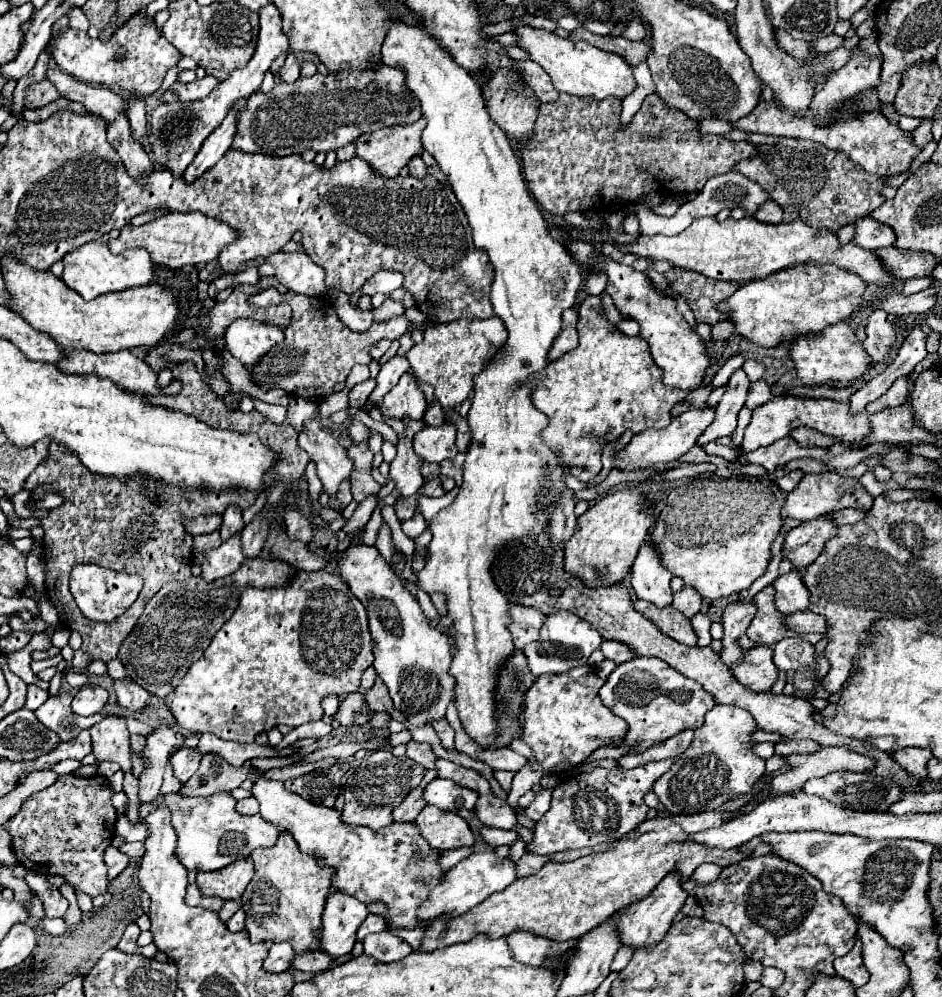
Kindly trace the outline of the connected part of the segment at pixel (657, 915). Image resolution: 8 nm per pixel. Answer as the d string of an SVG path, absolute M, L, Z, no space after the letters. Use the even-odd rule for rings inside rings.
M669 873L655 889L649 897L629 905L623 909L623 915L621 919L617 921L617 927L621 929L621 941L623 945L631 945L635 949L639 949L641 945L653 945L657 943L671 927L673 923L673 917L681 911L685 899L687 899L687 891L683 889L683 881L681 881L681 875L679 873Z

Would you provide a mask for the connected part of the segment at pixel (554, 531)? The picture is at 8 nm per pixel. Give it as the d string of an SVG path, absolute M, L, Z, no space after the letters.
M565 489L563 493L563 501L561 505L557 507L557 511L553 513L553 523L549 527L549 535L551 535L551 545L557 547L557 545L565 545L571 535L575 533L575 527L577 527L577 515L575 515L575 497L573 497L573 491L571 489Z

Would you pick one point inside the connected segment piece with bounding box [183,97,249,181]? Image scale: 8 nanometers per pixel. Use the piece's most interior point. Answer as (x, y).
(220, 140)

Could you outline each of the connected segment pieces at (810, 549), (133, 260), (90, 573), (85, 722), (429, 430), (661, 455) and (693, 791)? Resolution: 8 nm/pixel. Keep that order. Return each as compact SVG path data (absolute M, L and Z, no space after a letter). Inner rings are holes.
M829 515L809 519L793 527L783 543L783 557L787 557L797 569L813 563L823 551L825 543L837 535L837 523Z
M101 241L81 245L79 249L65 255L63 263L65 263L65 271L63 271L61 279L85 299L95 299L103 293L125 291L131 287L147 285L147 283L151 283L153 273L155 273L151 257L149 257L149 253L145 253L145 249L129 249L125 253L113 255L105 245L101 245Z
M77 565L71 571L69 587L85 617L91 617L91 621L113 621L121 613L125 613L125 609L137 599L143 587L143 579L121 571L111 571L99 565Z
M59 693L51 695L37 711L35 715L39 721L47 727L59 733L61 741L69 741L79 735L79 731L93 727L97 721L103 719L101 713L91 715L91 717L77 717L71 711L71 693Z
M453 425L425 427L413 437L413 451L425 463L441 463L443 459L453 459L457 455L455 429Z
M689 407L683 415L675 417L667 427L663 427L663 429L647 429L643 433L633 435L631 443L613 461L613 467L615 469L639 467L639 465L651 467L655 463L669 463L669 461L679 459L681 455L685 455L695 445L695 439L709 427L709 423L713 421L713 409L715 407L703 407L703 409Z
M715 705L707 715L703 727L695 731L691 747L675 759L673 769L655 781L653 793L673 815L695 815L715 811L729 799L753 793L755 783L765 773L765 761L751 751L753 741L749 733L757 725L753 715L735 705Z

